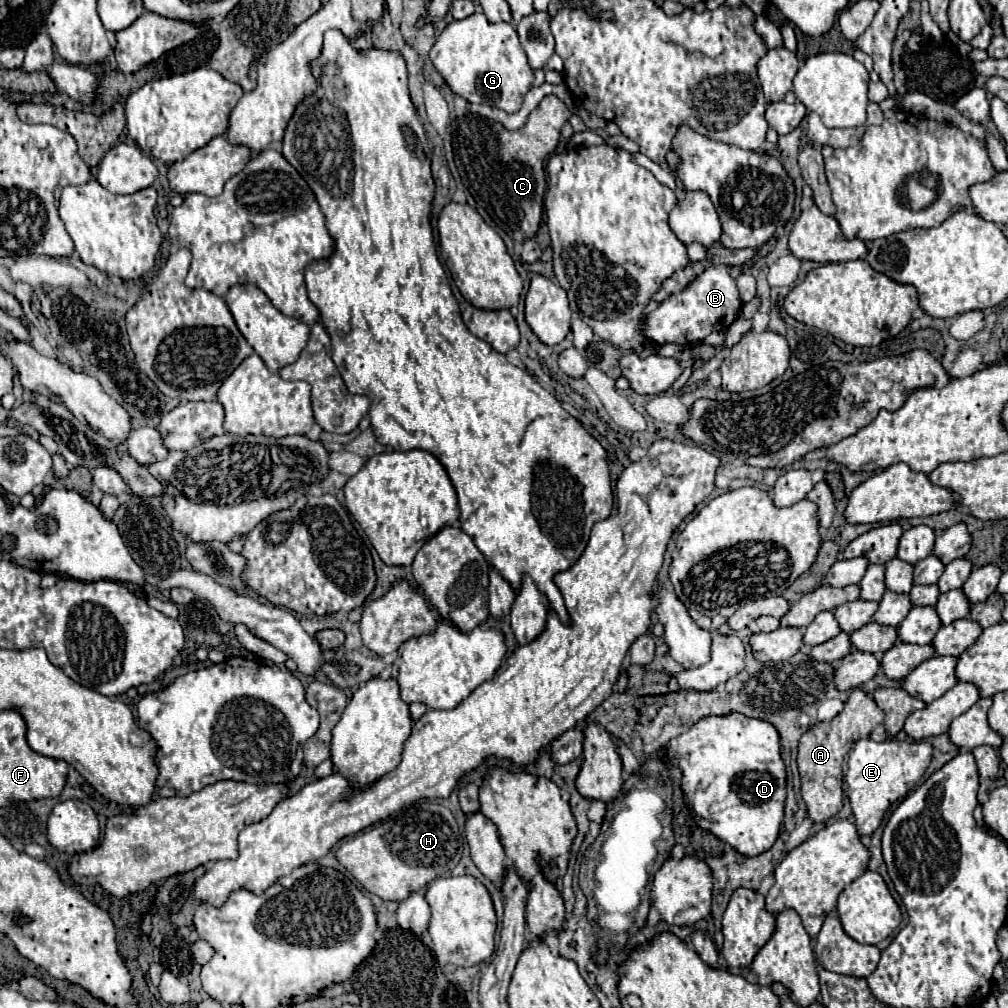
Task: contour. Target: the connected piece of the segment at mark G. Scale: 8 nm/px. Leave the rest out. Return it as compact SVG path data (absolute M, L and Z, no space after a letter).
M474 13L460 21L450 21L436 39L430 59L446 79L448 87L470 103L492 105L514 113L532 87L534 71L520 49L516 29L510 23L490 23L484 13Z

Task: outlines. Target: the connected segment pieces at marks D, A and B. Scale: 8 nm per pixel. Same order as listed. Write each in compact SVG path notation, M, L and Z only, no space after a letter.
M730 713L728 717L704 717L686 733L670 739L662 747L660 759L670 769L682 771L684 803L692 811L700 829L710 831L714 837L746 857L760 855L774 845L782 825L786 801L786 769L780 757L780 737L774 725L760 719L740 717L740 713Z
M854 689L844 705L844 711L832 721L812 725L800 739L798 745L798 771L800 771L800 793L814 823L824 823L842 809L842 761L850 747L870 735L870 731L884 721L884 713L876 707L872 697L860 689Z
M710 265L682 291L672 293L646 317L646 337L654 345L662 347L678 343L682 347L694 347L702 343L712 331L728 329L740 315L742 299L738 295L736 281L728 273L726 265Z

